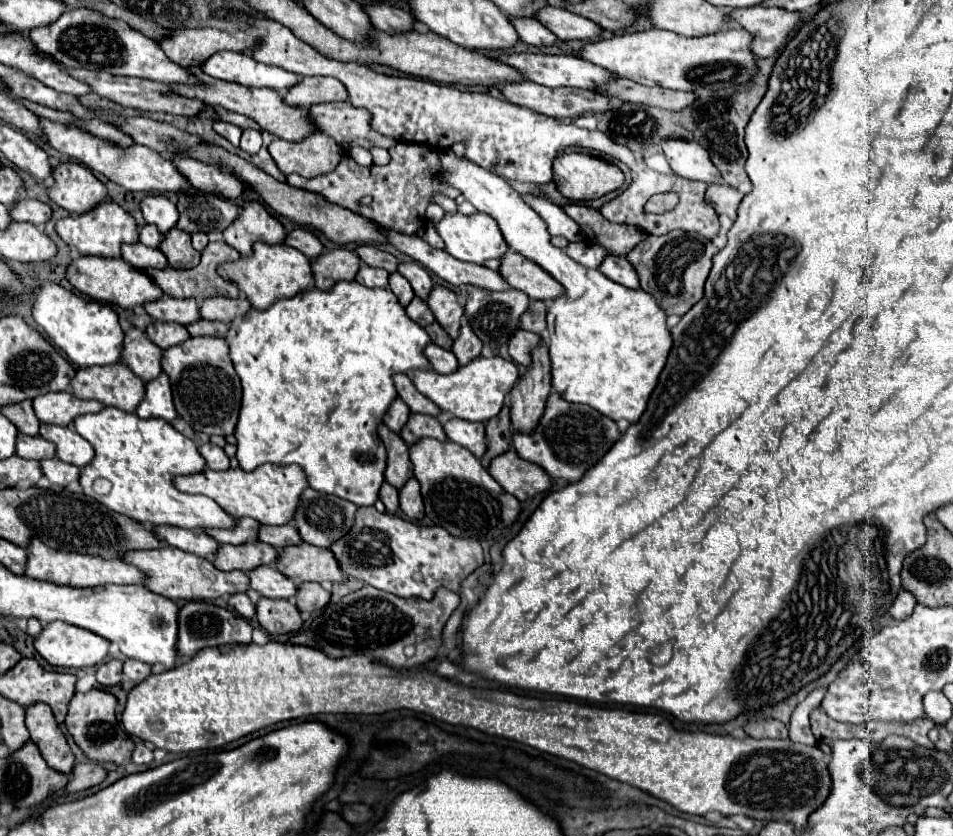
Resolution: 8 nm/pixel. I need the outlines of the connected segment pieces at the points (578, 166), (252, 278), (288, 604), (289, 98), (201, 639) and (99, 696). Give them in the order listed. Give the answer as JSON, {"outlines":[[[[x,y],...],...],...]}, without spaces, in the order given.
{"outlines":[[[[564,153],[554,161],[554,183],[572,201],[604,197],[624,185],[624,173],[600,157],[586,153]]],[[[256,243],[252,257],[240,259],[234,265],[222,265],[220,273],[226,279],[236,281],[238,287],[246,293],[252,307],[258,311],[266,311],[276,301],[286,299],[286,297],[294,297],[294,295],[298,295],[298,293],[302,293],[314,285],[310,259],[306,255],[298,253],[298,249],[290,249],[288,245]]],[[[260,597],[256,605],[256,619],[270,635],[296,633],[302,629],[302,617],[298,607],[288,599]]],[[[302,77],[286,91],[282,101],[294,107],[310,107],[314,103],[346,101],[346,87],[334,77]]],[[[190,601],[180,609],[178,615],[178,653],[180,657],[194,657],[200,649],[204,647],[218,647],[218,645],[228,645],[228,643],[250,643],[252,627],[246,619],[238,617],[230,609],[222,609],[210,603],[200,603],[200,601]]],[[[90,689],[86,693],[76,693],[70,701],[68,715],[64,721],[68,733],[74,737],[74,743],[82,753],[94,763],[124,763],[134,751],[134,741],[126,735],[122,725],[116,719],[116,697],[102,689]]]]}

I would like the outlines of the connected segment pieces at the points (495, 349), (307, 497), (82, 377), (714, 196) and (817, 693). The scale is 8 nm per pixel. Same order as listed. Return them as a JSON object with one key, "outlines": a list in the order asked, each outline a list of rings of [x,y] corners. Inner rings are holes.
{"outlines":[[[[466,285],[466,317],[472,325],[472,331],[478,335],[478,339],[484,343],[482,355],[502,355],[508,359],[508,341],[510,337],[520,329],[520,317],[530,307],[530,299],[522,291],[484,291],[480,287]]],[[[306,489],[294,513],[302,539],[316,547],[332,547],[354,525],[358,507],[336,495]]],[[[124,363],[78,369],[70,387],[78,399],[96,399],[124,413],[134,413],[146,395],[144,381]]],[[[726,183],[722,185],[710,185],[706,189],[706,203],[710,203],[716,213],[724,213],[728,215],[732,221],[736,221],[736,211],[738,211],[738,205],[742,201],[742,193]]],[[[826,687],[814,689],[802,703],[798,703],[796,711],[792,713],[792,721],[790,721],[790,741],[816,745],[816,739],[810,731],[810,713],[814,711],[814,707],[820,705],[824,693],[826,693]]]]}

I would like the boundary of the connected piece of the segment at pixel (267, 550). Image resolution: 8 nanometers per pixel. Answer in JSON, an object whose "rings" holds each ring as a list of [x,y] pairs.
{"rings":[[[262,541],[244,543],[244,545],[220,545],[214,565],[220,571],[252,571],[262,565],[276,565],[280,551],[272,545],[264,545]]]}

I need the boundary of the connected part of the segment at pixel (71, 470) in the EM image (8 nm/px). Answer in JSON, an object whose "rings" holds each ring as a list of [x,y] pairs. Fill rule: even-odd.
{"rings":[[[58,459],[42,461],[42,463],[40,463],[40,467],[42,467],[42,473],[50,479],[50,483],[52,483],[52,485],[66,487],[68,483],[72,483],[72,481],[78,481],[78,479],[80,479],[80,469],[78,469],[76,465],[70,465],[70,463],[58,461]]]}

